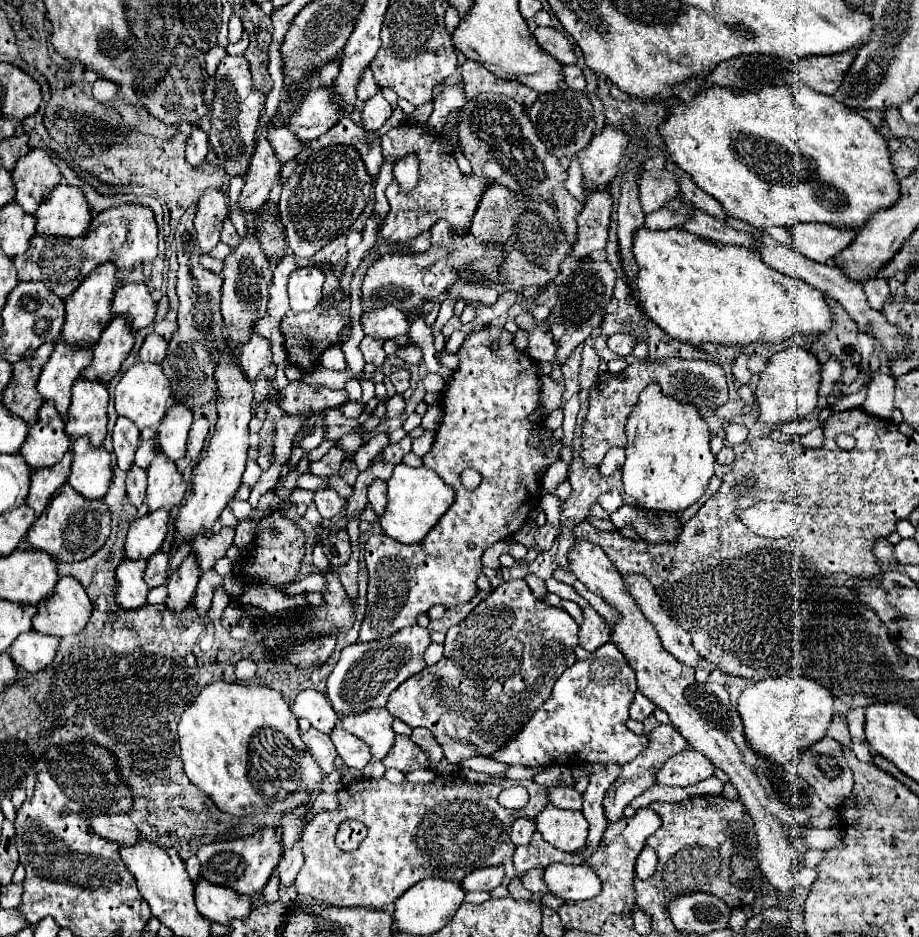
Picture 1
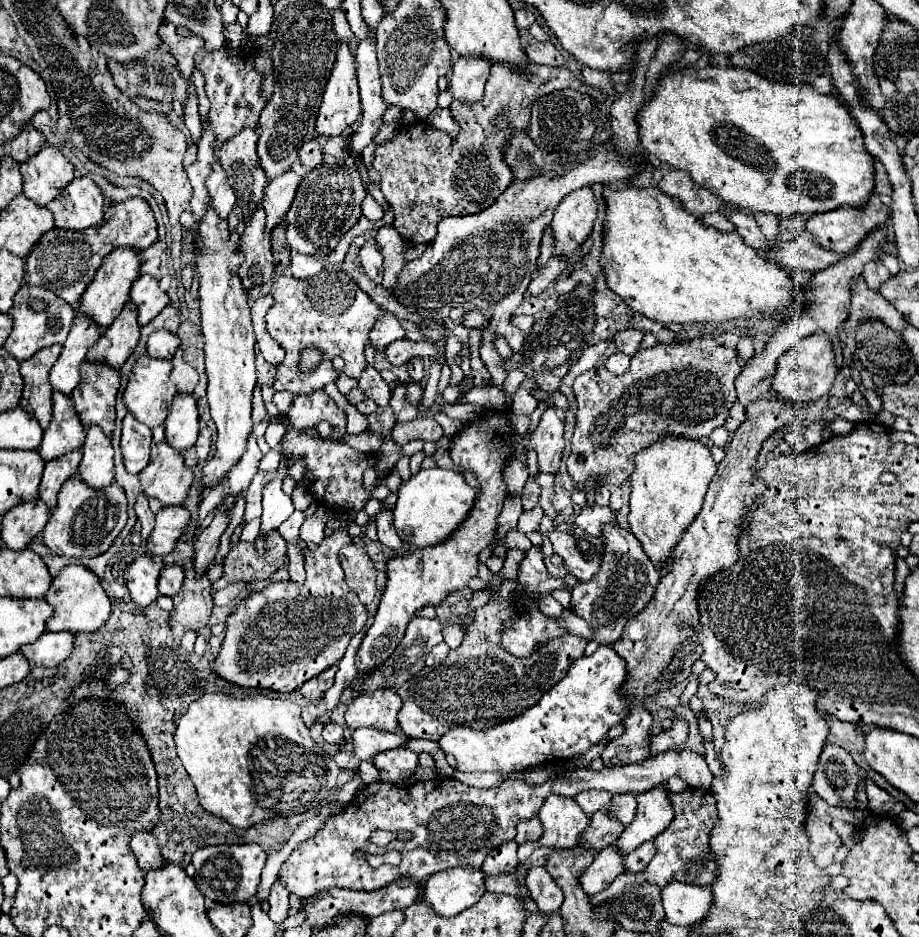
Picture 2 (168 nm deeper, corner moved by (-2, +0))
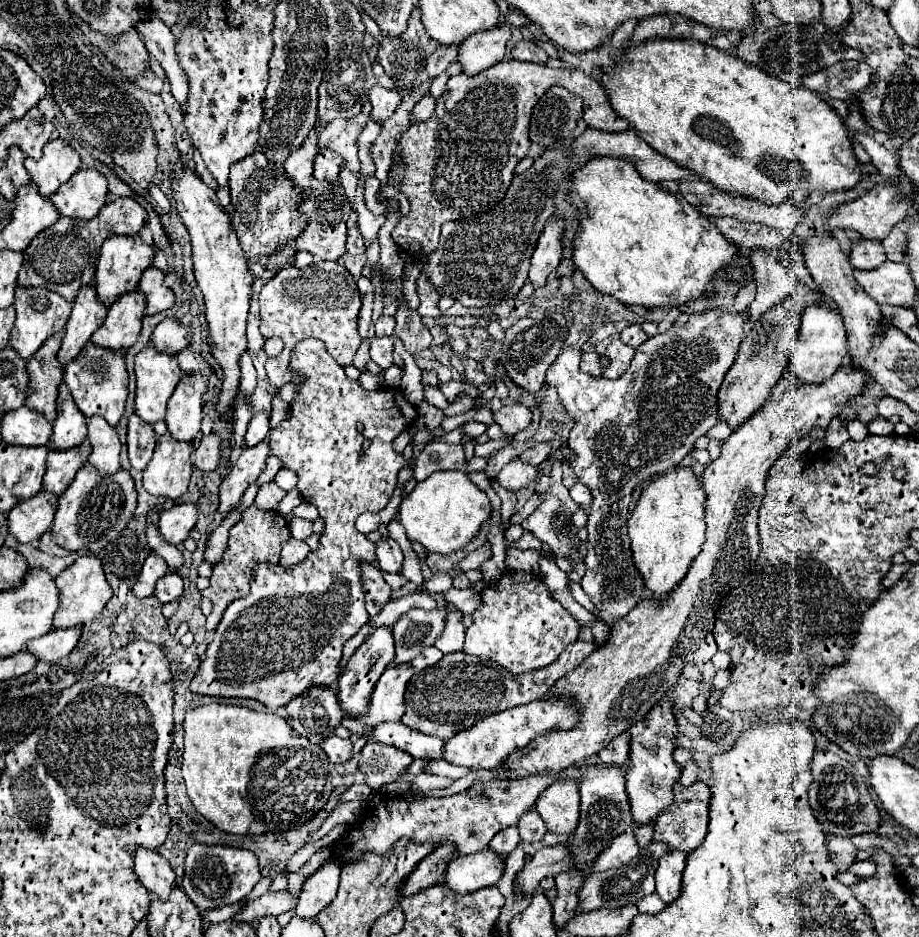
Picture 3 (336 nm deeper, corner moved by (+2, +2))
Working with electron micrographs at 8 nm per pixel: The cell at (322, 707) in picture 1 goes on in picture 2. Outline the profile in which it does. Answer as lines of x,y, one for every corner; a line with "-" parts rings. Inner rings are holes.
333,721
327,723
325,729
323,729
323,739
325,739
327,743
331,743
331,745
341,743
341,741
343,741
343,727
337,725
337,723
333,723

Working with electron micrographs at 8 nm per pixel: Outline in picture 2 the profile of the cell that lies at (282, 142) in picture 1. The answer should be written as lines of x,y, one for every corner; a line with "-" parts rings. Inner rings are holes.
309,141
309,143
303,143
301,149
299,149
299,157
301,157
301,163
307,167
307,169
315,169
323,163
323,153
321,153
321,145
317,141

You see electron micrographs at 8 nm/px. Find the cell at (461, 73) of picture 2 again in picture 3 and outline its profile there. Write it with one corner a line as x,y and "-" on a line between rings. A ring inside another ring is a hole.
499,25
499,29
491,29
491,31
475,33
473,37
467,37
467,41
459,45
459,55
457,55
457,61
463,67
463,73
471,77
499,63
505,55
505,45
509,37
511,37
511,31
505,25

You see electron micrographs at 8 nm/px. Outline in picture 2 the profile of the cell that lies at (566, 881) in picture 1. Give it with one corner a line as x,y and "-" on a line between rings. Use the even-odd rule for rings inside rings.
609,845
595,855
595,861
581,875
581,887
587,895
595,895
607,889
613,883
613,879
621,873
625,873
623,855
615,845

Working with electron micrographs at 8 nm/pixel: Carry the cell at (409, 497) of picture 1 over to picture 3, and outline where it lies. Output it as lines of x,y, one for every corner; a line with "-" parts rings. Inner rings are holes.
435,471
425,481
419,481
415,489
401,501
399,523
411,541
421,543
433,553
451,553
465,547
481,529
481,523
489,519
491,507
483,491
479,491
463,471

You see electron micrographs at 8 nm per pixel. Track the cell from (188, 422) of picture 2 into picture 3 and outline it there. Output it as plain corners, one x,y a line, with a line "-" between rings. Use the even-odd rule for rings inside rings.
185,375
177,383
167,403
165,423
173,439
193,441
199,433
203,393
207,391
207,379
201,375

